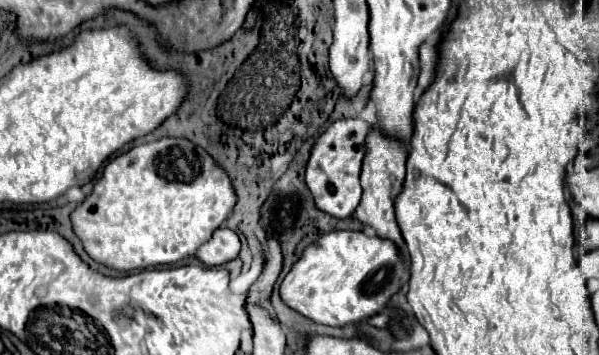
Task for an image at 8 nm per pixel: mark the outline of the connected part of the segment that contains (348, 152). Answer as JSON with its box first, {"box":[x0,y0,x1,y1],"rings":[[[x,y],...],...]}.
{"box":[305,119,371,219],"rings":[[[341,119],[327,127],[315,141],[307,162],[305,183],[313,195],[315,205],[335,219],[347,219],[355,213],[361,201],[361,163],[365,157],[365,139],[371,125],[363,119]]]}

